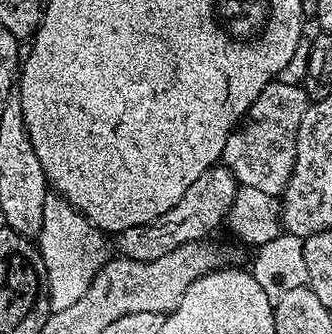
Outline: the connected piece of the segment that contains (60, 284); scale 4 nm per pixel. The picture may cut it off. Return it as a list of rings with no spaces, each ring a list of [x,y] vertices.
[[[49,194],[44,202],[44,217],[37,235],[37,247],[45,262],[49,302],[54,310],[73,306],[93,282],[109,259],[109,240],[94,224],[79,213],[64,196]]]

